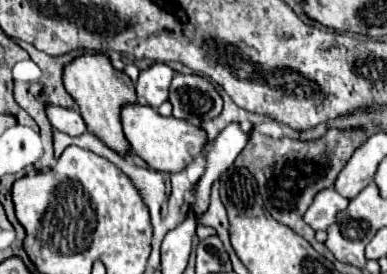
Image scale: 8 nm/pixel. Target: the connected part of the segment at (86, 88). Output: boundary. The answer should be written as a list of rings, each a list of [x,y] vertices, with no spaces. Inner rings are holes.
[[[86,54],[64,68],[64,86],[80,106],[80,114],[88,130],[98,136],[108,148],[112,148],[120,156],[126,156],[130,152],[130,144],[122,132],[120,112],[124,106],[136,104],[134,82],[124,72],[118,72],[104,54]]]

